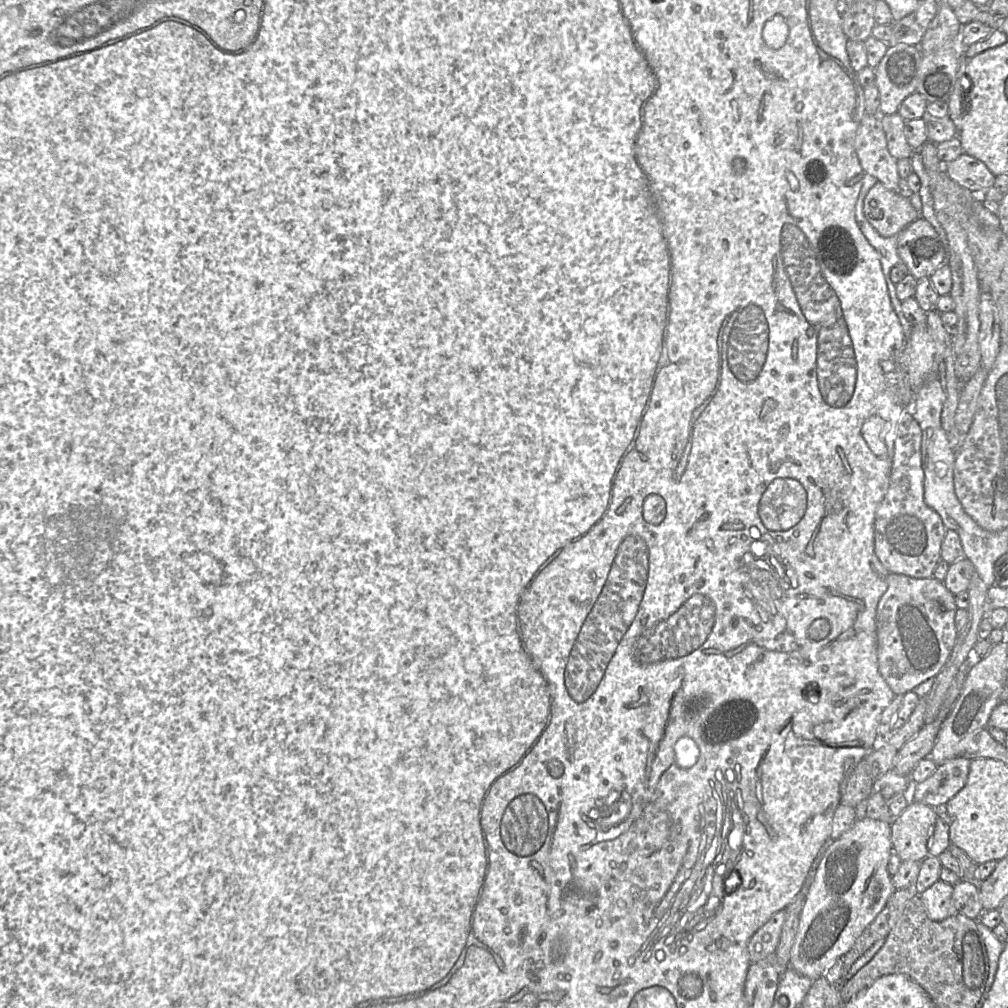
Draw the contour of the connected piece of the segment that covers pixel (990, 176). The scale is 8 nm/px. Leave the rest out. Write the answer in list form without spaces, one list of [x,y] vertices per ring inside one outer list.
[[[966,153],[944,165],[954,182],[972,192],[981,192],[994,185],[996,176],[982,161]]]

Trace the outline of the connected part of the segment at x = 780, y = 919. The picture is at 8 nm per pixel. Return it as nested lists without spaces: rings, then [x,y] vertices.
[[[779,910],[752,935],[748,943],[751,963],[759,962],[776,952],[785,919],[786,911]]]

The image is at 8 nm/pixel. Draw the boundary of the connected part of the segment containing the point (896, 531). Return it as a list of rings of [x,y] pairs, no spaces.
[[[911,411],[904,412],[897,424],[889,487],[876,511],[875,554],[890,573],[931,578],[941,560],[946,528],[939,514],[924,500],[921,443],[918,422]]]

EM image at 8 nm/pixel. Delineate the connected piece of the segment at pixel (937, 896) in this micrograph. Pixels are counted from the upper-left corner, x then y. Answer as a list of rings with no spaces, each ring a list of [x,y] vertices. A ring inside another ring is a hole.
[[[938,880],[920,894],[928,917],[933,921],[942,921],[956,915],[953,901],[953,886]]]

